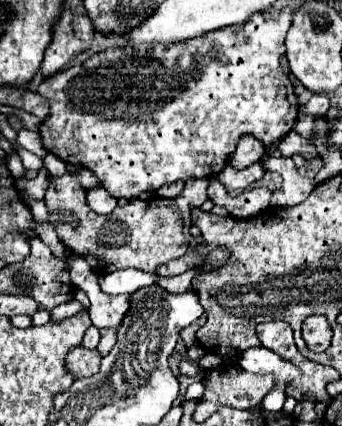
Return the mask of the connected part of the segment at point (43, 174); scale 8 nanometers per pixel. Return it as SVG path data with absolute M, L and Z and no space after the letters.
M43 169L37 173L35 179L29 179L29 181L17 181L17 187L19 187L19 193L21 195L31 195L35 199L41 199L45 195L45 185L49 185L49 173Z

